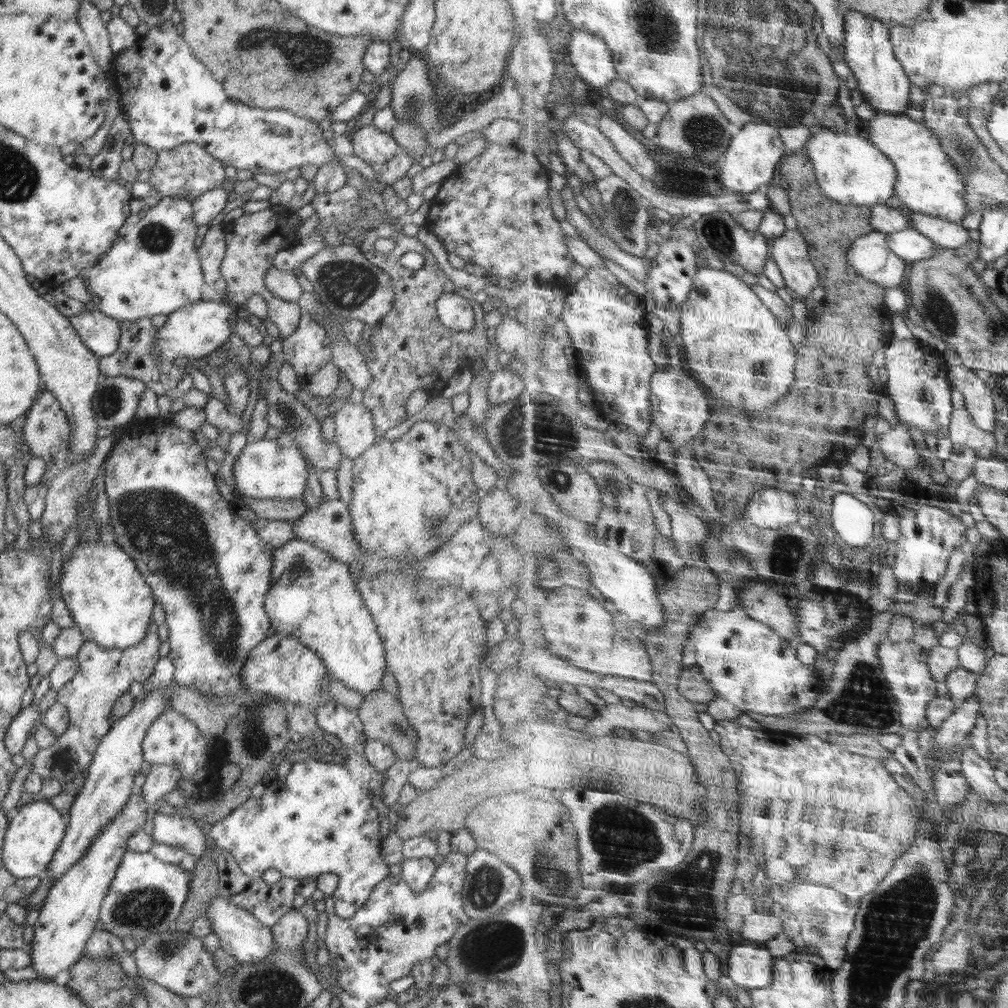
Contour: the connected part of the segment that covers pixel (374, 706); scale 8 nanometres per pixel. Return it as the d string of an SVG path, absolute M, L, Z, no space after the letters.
M385 690L374 692L363 698L357 713L368 739L390 745L398 760L417 765L413 758L417 736L394 695Z

